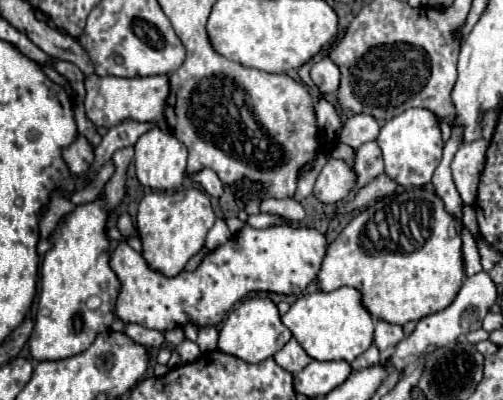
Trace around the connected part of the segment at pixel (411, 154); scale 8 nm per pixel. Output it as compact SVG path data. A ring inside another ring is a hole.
M411 108L411 110L405 110L403 114L387 120L381 128L377 144L383 152L385 174L401 186L413 186L413 188L427 186L433 178L435 168L441 162L443 140L441 140L439 122L437 122L435 114L431 114L429 110L423 110L423 108Z

